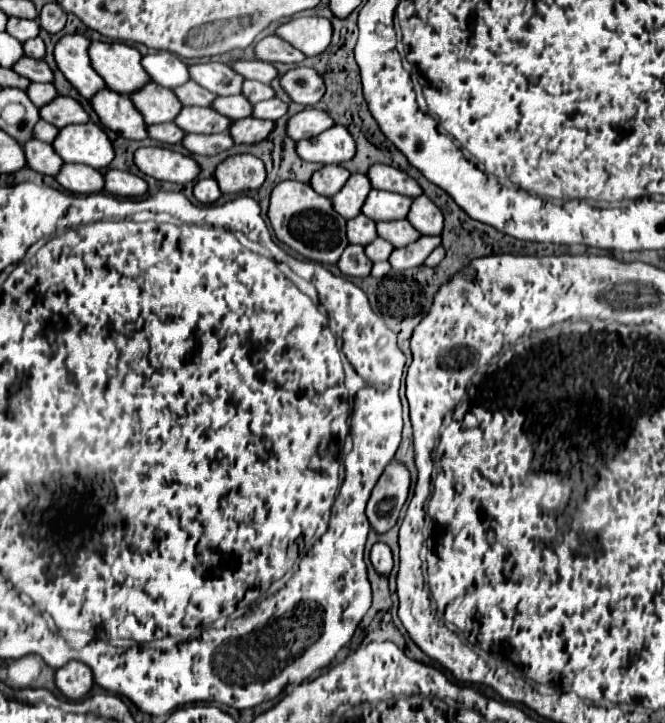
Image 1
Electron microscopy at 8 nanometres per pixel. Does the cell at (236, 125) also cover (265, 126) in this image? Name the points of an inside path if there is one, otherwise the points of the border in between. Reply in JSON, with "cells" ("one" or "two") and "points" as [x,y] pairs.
{"cells":"one","points":[[243,132]]}

